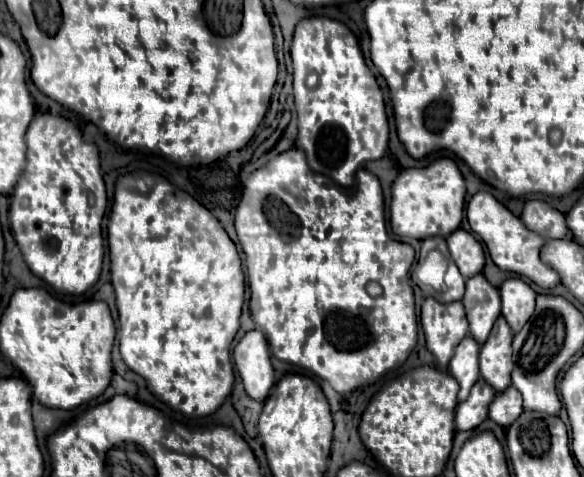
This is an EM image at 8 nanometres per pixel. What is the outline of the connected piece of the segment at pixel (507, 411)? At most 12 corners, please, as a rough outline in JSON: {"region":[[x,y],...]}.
{"region":[[509,386],[491,402],[489,418],[507,428],[523,412],[519,390]]}

